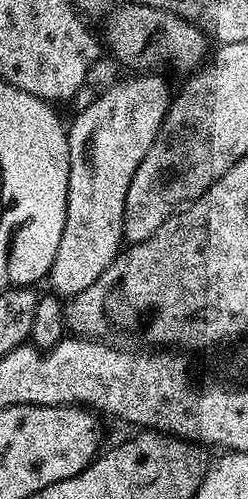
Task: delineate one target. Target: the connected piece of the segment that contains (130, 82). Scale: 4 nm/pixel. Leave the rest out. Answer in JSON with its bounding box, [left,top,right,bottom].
[48,72,172,298]

